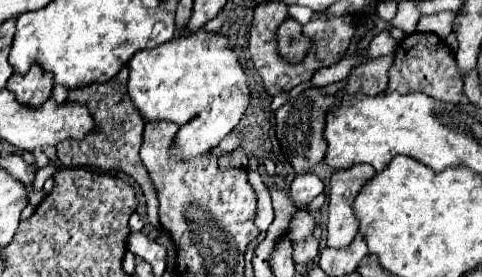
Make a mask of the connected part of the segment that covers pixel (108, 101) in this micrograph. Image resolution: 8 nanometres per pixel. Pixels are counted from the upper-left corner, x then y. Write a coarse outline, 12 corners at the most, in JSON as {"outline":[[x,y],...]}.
{"outline":[[111,81],[69,91],[95,131],[57,147],[65,167],[123,171],[159,225],[155,187],[139,159],[143,117],[125,91]]}

